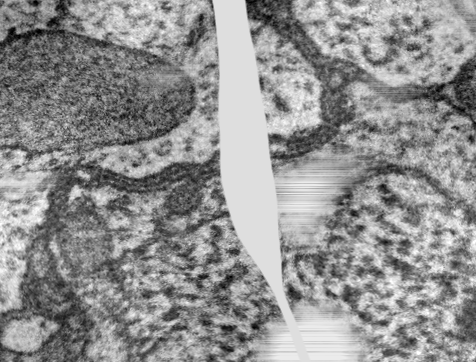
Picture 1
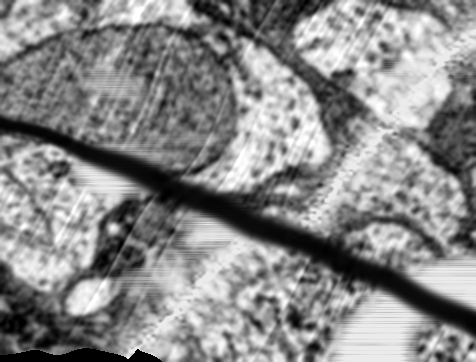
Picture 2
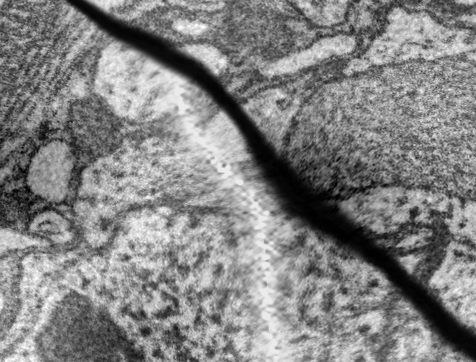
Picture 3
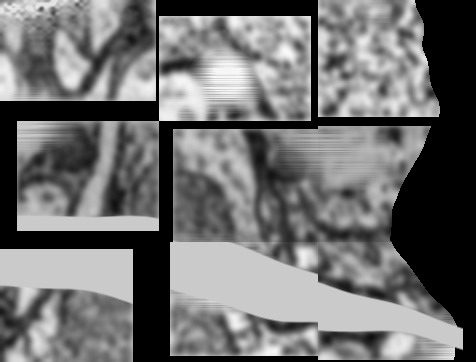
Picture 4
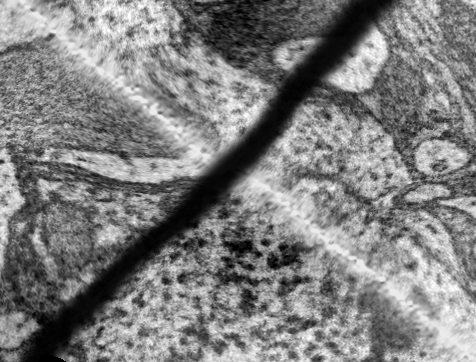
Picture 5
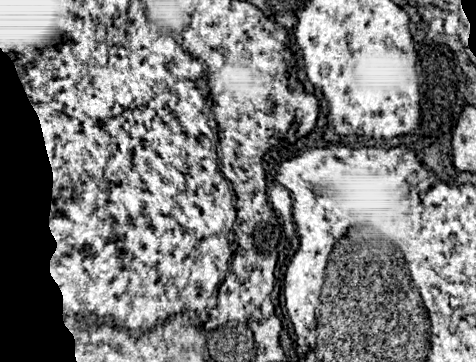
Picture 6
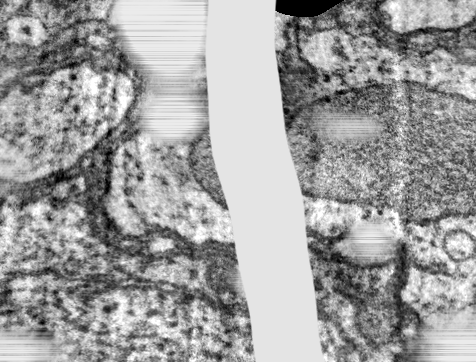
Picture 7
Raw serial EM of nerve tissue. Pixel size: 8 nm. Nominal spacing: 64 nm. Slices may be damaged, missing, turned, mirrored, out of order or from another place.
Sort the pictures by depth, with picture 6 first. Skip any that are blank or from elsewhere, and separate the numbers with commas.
6, 5, 1, 2, 7, 3, 4

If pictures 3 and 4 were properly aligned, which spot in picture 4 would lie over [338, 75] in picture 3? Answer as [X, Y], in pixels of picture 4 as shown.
[125, 202]

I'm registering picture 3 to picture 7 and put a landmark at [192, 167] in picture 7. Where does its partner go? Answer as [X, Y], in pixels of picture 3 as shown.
[284, 138]

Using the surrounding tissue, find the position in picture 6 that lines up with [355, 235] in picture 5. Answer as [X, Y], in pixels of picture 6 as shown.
[144, 49]

